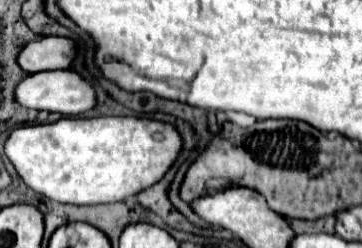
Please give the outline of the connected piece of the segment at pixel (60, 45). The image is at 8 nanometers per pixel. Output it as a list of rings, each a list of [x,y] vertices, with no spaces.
[[[43,36],[23,46],[23,50],[17,54],[17,64],[27,74],[35,74],[41,70],[69,68],[73,56],[75,56],[75,46],[69,38]]]

